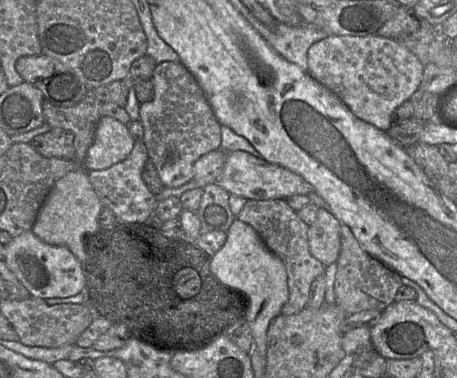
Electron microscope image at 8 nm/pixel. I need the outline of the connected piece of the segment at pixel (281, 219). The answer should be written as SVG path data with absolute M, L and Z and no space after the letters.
M248 199L237 219L249 224L263 240L267 248L277 255L285 265L288 283L288 300L282 307L282 314L293 315L307 306L313 281L325 273L325 266L314 258L309 250L309 225L302 221L285 199Z

